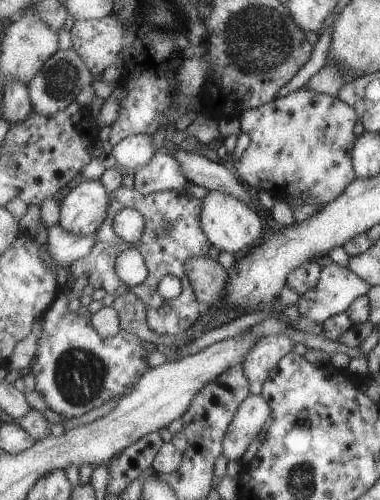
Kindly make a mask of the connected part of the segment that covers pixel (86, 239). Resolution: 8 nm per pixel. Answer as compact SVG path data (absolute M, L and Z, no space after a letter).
M57 222L48 232L45 257L53 265L57 264L64 269L70 268L77 259L90 253L97 239L97 234L80 237L67 232L60 222Z

